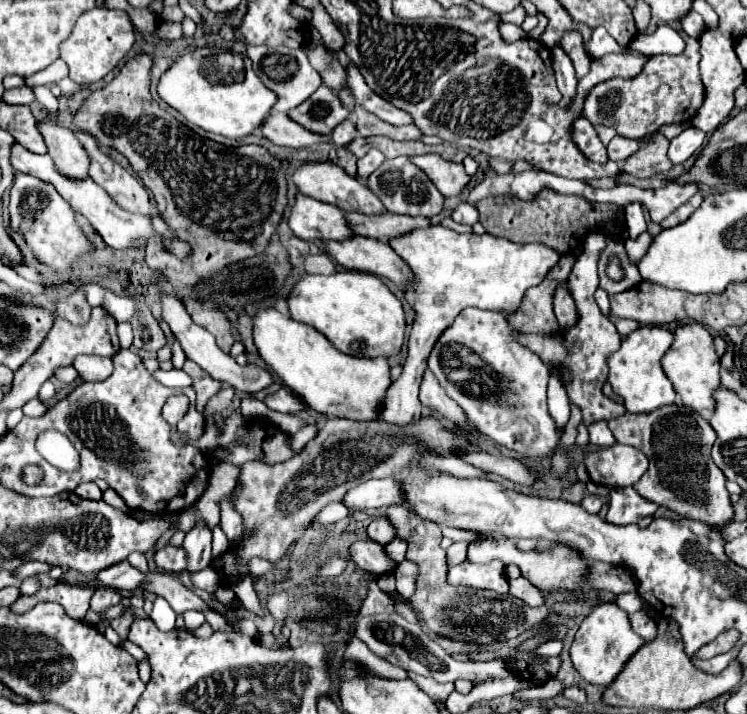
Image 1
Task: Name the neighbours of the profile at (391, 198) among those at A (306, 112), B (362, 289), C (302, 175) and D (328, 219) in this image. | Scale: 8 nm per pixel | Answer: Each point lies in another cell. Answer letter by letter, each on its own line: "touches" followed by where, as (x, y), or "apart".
A: apart
B: apart
C: touches (376, 194)
D: apart

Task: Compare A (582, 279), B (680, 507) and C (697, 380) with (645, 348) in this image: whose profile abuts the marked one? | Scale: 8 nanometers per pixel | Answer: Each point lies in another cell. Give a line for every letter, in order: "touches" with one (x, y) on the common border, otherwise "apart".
A: touches (610, 356)
B: touches (649, 412)
C: touches (664, 370)

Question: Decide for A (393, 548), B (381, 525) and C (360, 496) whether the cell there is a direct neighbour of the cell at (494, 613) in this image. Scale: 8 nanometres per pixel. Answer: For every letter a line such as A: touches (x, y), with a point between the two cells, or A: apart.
A: touches (406, 543)
B: touches (391, 522)
C: touches (393, 504)

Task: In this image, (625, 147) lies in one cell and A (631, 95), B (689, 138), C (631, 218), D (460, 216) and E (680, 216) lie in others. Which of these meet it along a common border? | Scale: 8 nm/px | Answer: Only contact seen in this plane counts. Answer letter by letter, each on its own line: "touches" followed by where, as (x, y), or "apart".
A: touches (626, 136)
B: apart
C: apart
D: apart
E: apart

